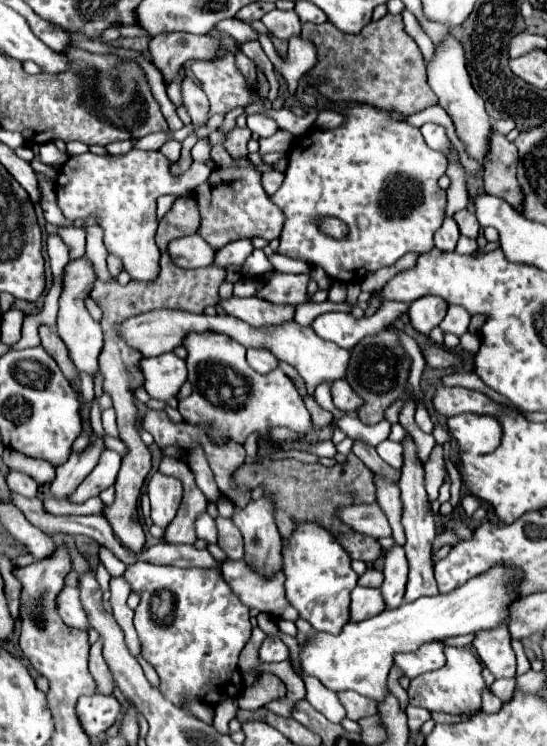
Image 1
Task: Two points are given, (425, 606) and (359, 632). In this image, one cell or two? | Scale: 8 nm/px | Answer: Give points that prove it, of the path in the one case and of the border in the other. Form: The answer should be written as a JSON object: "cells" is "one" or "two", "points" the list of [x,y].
{"cells":"one","points":[[391,632]]}

